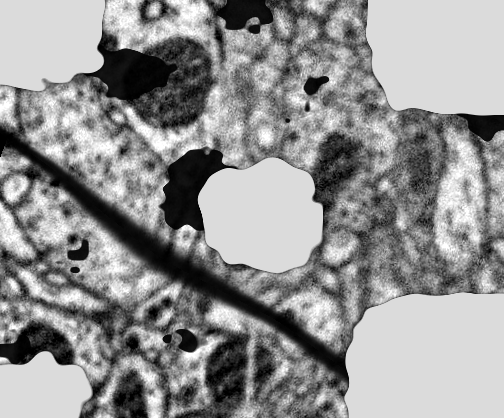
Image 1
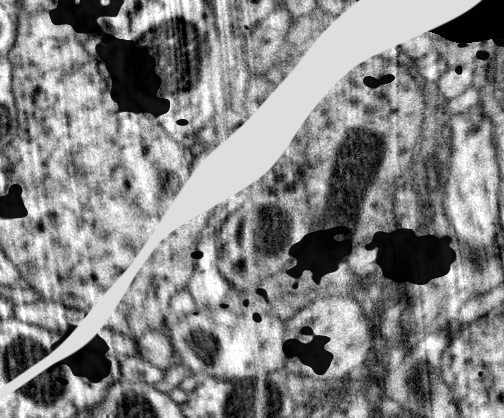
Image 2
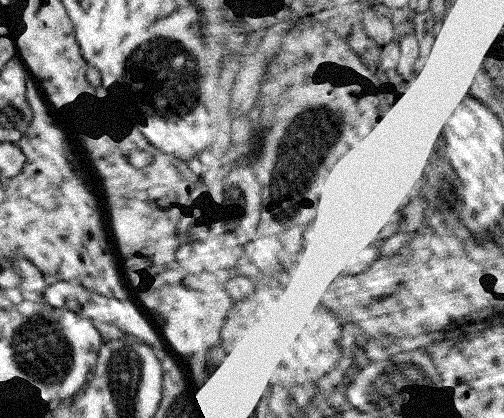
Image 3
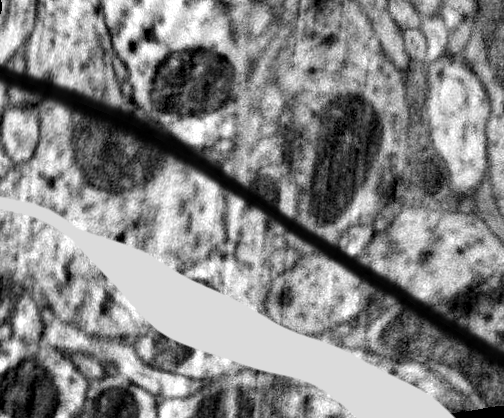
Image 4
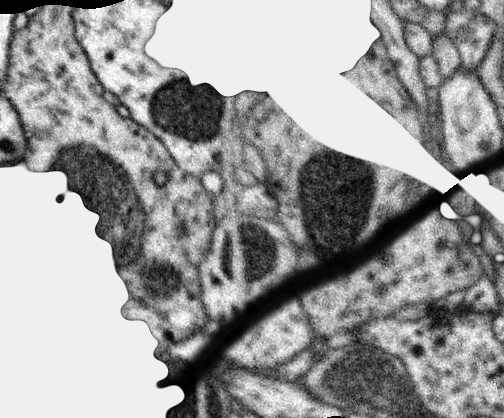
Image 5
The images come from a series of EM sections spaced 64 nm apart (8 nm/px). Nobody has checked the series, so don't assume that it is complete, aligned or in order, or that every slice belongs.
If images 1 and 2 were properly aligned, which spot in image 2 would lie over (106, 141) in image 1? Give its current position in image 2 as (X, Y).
(102, 112)

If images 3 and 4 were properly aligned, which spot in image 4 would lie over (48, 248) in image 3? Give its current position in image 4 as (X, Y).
(49, 267)

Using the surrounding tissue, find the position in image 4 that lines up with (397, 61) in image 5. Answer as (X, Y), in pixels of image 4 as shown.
(382, 38)

